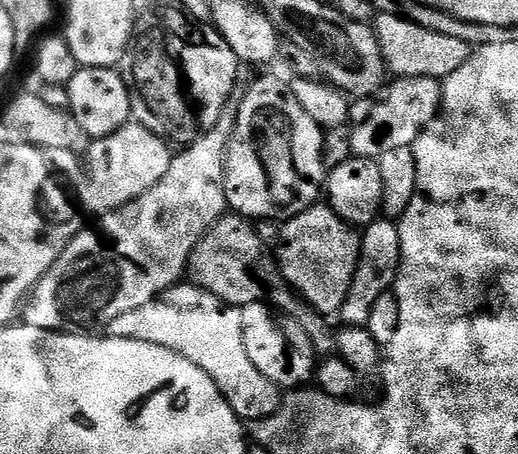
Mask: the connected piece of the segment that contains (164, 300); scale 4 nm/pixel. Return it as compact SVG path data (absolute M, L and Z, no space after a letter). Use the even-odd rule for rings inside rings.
M191 282L175 284L158 298L146 302L146 306L138 306L138 310L114 318L106 332L114 338L154 342L182 354L182 358L190 358L194 366L206 370L206 374L214 378L214 386L218 386L222 398L226 398L230 410L234 410L241 422L265 420L280 411L280 385L270 382L270 378L250 362L250 354L246 354L241 309L218 299L205 288Z

